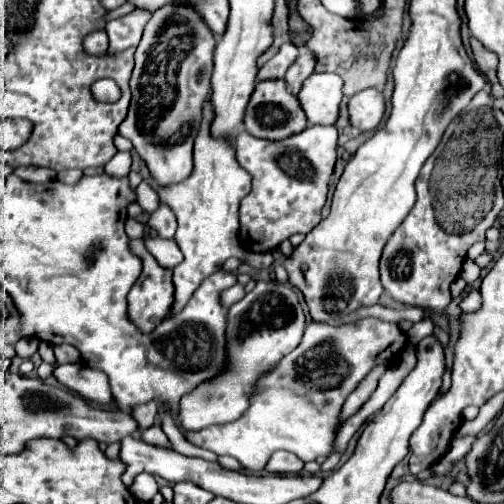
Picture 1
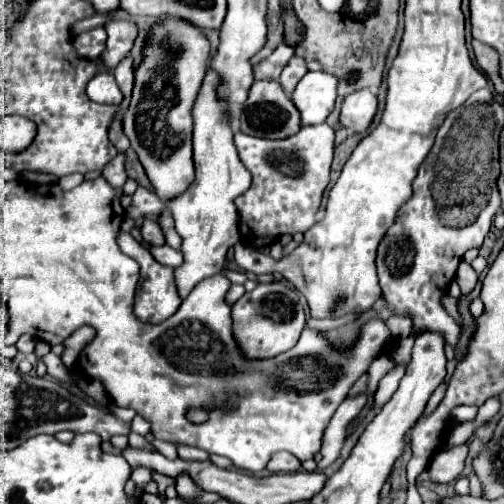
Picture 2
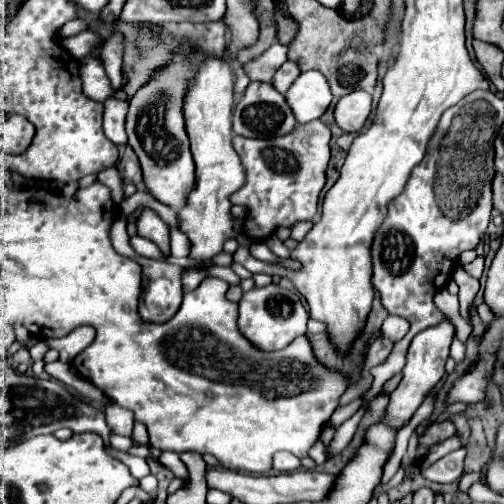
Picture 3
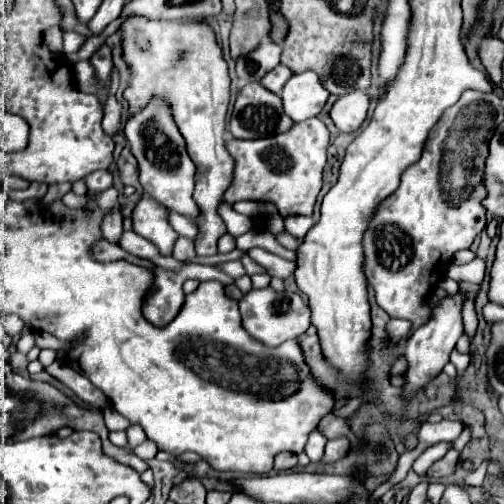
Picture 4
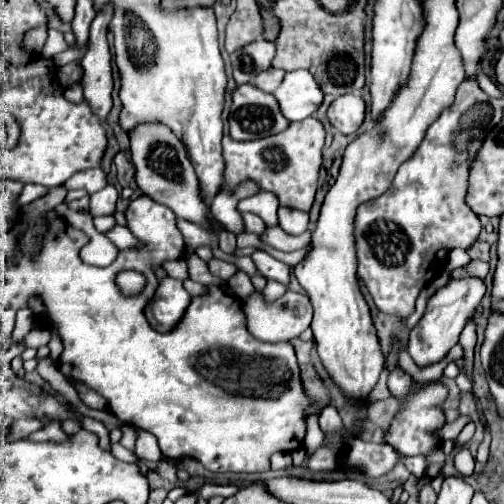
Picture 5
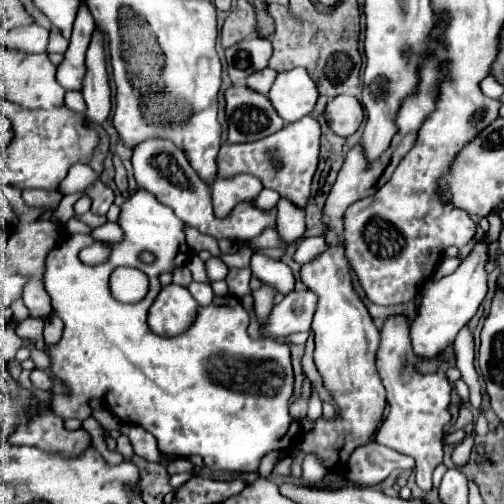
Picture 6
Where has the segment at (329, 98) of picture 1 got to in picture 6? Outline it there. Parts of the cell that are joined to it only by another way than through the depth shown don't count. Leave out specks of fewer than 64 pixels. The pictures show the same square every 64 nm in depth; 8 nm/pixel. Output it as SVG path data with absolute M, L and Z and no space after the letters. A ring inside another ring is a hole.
M294 68L278 74L268 98L286 122L296 122L314 110L318 88L304 68Z

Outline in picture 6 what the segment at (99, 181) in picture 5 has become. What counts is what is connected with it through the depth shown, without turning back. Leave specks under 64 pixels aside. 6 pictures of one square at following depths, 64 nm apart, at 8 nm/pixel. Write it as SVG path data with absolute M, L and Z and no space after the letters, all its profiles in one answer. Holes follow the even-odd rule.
M74 164L68 172L68 178L60 184L60 192L62 194L72 194L72 192L82 192L86 188L90 188L96 180L98 180L98 172L94 172L90 166L86 164Z

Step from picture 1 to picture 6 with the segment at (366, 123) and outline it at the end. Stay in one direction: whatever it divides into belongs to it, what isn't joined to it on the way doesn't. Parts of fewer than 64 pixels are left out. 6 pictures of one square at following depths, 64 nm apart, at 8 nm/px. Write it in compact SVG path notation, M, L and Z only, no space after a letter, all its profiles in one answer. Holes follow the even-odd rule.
M336 96L326 106L326 122L338 136L350 136L358 130L364 120L364 110L354 96Z

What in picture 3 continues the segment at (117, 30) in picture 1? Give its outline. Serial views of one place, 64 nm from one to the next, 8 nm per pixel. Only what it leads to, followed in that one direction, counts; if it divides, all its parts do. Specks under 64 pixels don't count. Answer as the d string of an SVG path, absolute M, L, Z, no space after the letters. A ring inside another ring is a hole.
M114 32L110 38L104 40L104 46L102 46L102 52L100 52L100 60L104 62L106 74L112 80L112 88L114 90L120 90L122 52L124 52L124 46L122 46L122 34L120 32Z

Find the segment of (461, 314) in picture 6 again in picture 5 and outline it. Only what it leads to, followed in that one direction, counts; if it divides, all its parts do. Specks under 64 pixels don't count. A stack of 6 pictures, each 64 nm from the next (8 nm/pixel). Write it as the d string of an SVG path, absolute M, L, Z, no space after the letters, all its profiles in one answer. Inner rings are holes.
M462 278L462 280L450 280L444 288L440 288L428 300L426 312L424 312L422 320L410 332L410 340L408 340L408 352L410 352L412 360L420 368L444 360L446 354L450 352L450 348L454 344L458 344L460 332L466 326L468 318L474 314L474 310L480 304L484 292L486 292L486 286L484 286L482 280L478 280L478 278Z

